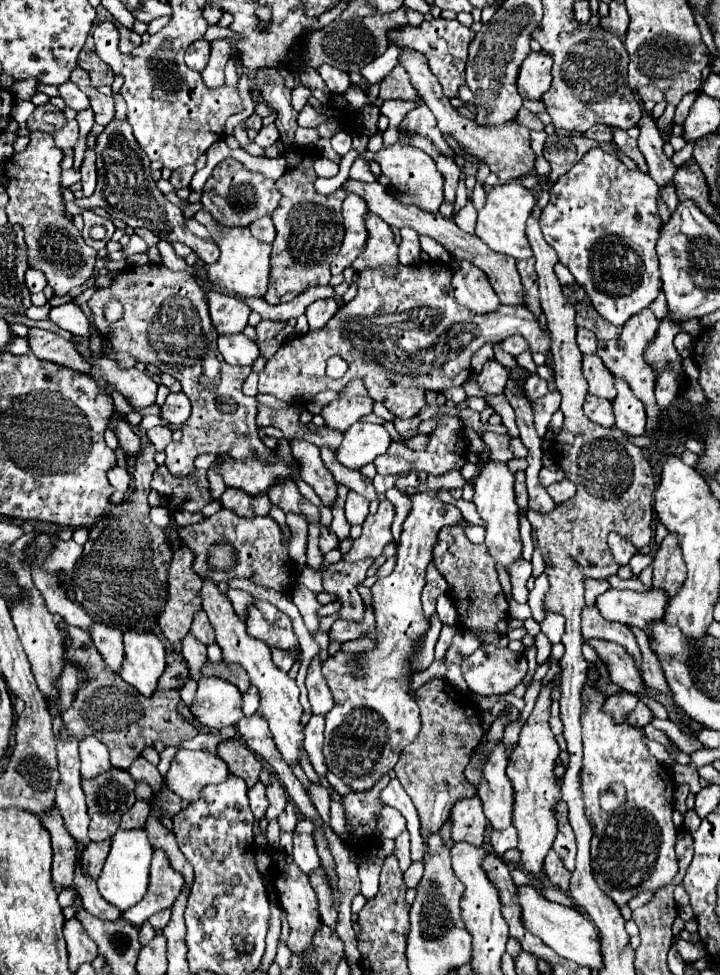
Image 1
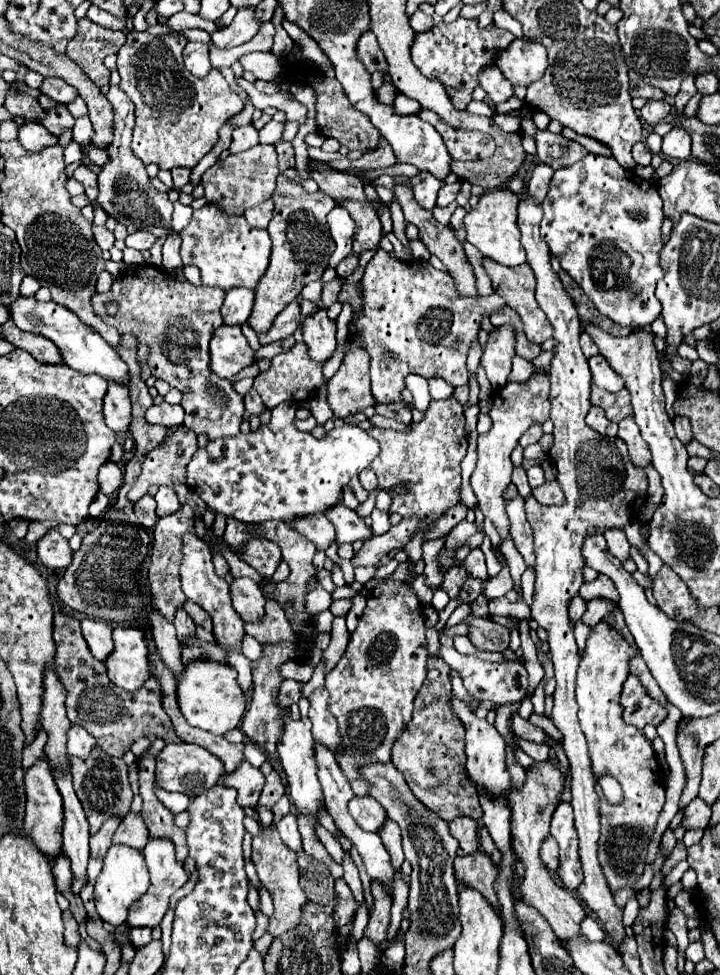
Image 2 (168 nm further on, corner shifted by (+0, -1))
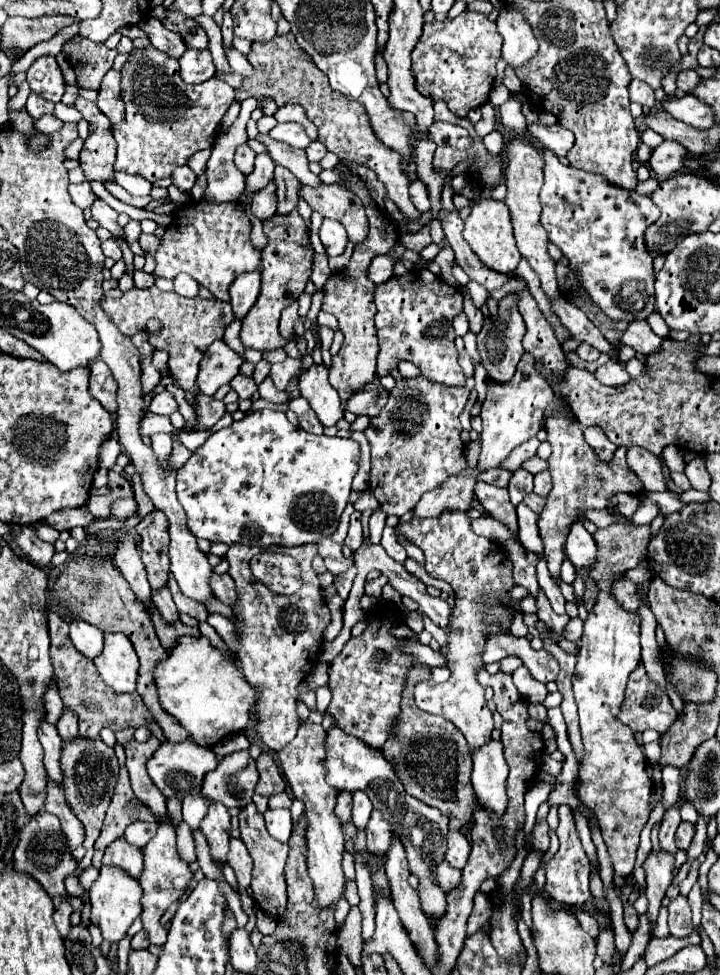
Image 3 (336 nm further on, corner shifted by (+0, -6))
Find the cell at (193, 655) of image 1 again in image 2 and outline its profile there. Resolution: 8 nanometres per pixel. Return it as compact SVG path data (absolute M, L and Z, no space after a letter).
M184 609L176 611L174 627L176 627L176 631L178 631L180 641L186 641L186 639L190 639L190 637L196 637L196 625L194 625L194 621L188 617L188 613L186 613Z

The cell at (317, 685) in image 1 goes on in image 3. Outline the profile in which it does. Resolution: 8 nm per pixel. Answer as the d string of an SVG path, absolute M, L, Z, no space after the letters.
M332 728L326 732L326 770L328 770L328 776L326 776L328 784L348 792L364 790L370 802L374 804L374 808L380 810L384 818L388 818L394 834L398 834L398 838L404 842L404 848L408 852L410 872L420 880L418 896L422 900L422 912L428 918L432 918L432 924L436 924L446 910L446 892L432 882L432 866L444 860L444 854L446 854L448 816L408 796L398 776L394 774L392 764L382 756L382 752L368 746L366 742L360 742L358 738L352 738L340 728Z

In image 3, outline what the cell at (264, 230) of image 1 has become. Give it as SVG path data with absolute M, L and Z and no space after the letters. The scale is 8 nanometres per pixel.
M274 180L268 182L268 186L264 186L264 190L260 190L260 194L254 196L252 200L252 214L260 220L268 220L276 214L276 184Z

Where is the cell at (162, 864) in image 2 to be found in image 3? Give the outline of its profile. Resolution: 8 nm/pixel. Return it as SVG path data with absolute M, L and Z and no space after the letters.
M160 824L156 836L144 846L144 870L140 874L142 886L142 924L150 936L150 944L162 946L166 942L168 930L160 924L160 918L170 908L172 902L180 900L192 884L192 872L188 864L178 856L176 850L176 828L172 824Z

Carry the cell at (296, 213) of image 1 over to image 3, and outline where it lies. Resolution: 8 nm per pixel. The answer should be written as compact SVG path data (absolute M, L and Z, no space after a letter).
M294 210L288 216L272 216L264 222L264 234L268 236L268 246L262 250L262 290L252 306L252 310L242 320L240 340L246 348L254 348L260 352L270 352L286 346L286 338L278 332L280 312L298 300L304 292L306 280L312 274L312 246L310 236L306 232L304 220Z

